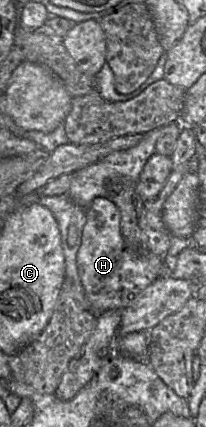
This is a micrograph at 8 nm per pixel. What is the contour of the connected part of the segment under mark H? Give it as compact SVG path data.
M96 198L87 209L87 220L82 232L76 262L78 275L91 311L97 315L107 310L122 311L157 278L169 246L171 234L162 219L162 202L144 203L143 233L148 252L135 254L125 245L120 231L121 213L110 198Z

